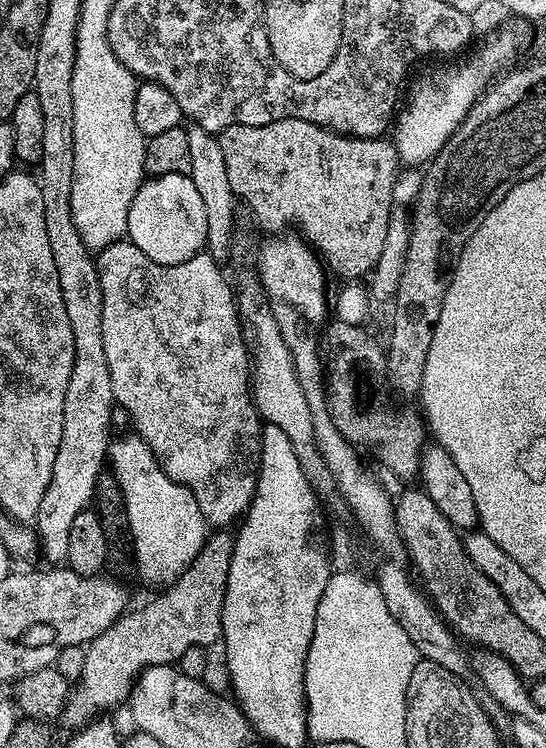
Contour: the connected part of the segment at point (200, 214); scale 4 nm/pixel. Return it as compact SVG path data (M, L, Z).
M166 174L147 179L131 200L127 237L152 262L181 265L206 246L206 208L188 175Z

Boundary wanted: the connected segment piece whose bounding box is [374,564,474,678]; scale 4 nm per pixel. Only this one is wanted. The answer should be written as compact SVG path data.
M384 564L374 573L374 579L376 585L382 590L382 598L390 609L390 614L394 614L394 622L398 622L398 626L406 630L406 638L414 642L417 653L423 659L432 660L438 666L442 666L442 670L450 670L450 674L461 678L473 675L472 661L468 654L464 654L456 633L448 627L444 617L436 611L435 604L422 591L421 585L415 579L412 581L408 577L408 572L402 565Z

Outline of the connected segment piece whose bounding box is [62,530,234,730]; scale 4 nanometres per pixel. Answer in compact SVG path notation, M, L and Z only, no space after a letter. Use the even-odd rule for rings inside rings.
M216 530L209 535L204 542L204 549L193 564L178 577L171 586L161 594L153 598L149 604L141 608L133 607L124 613L110 625L102 634L98 634L93 640L89 640L84 648L84 661L82 662L82 674L75 681L74 687L68 693L68 701L64 703L62 721L69 730L79 730L93 718L107 713L107 708L116 708L127 701L132 692L132 685L137 676L150 666L162 666L163 664L175 665L191 648L207 649L221 639L220 627L222 626L222 606L226 594L226 578L230 570L232 558L232 543L234 536L228 530Z

